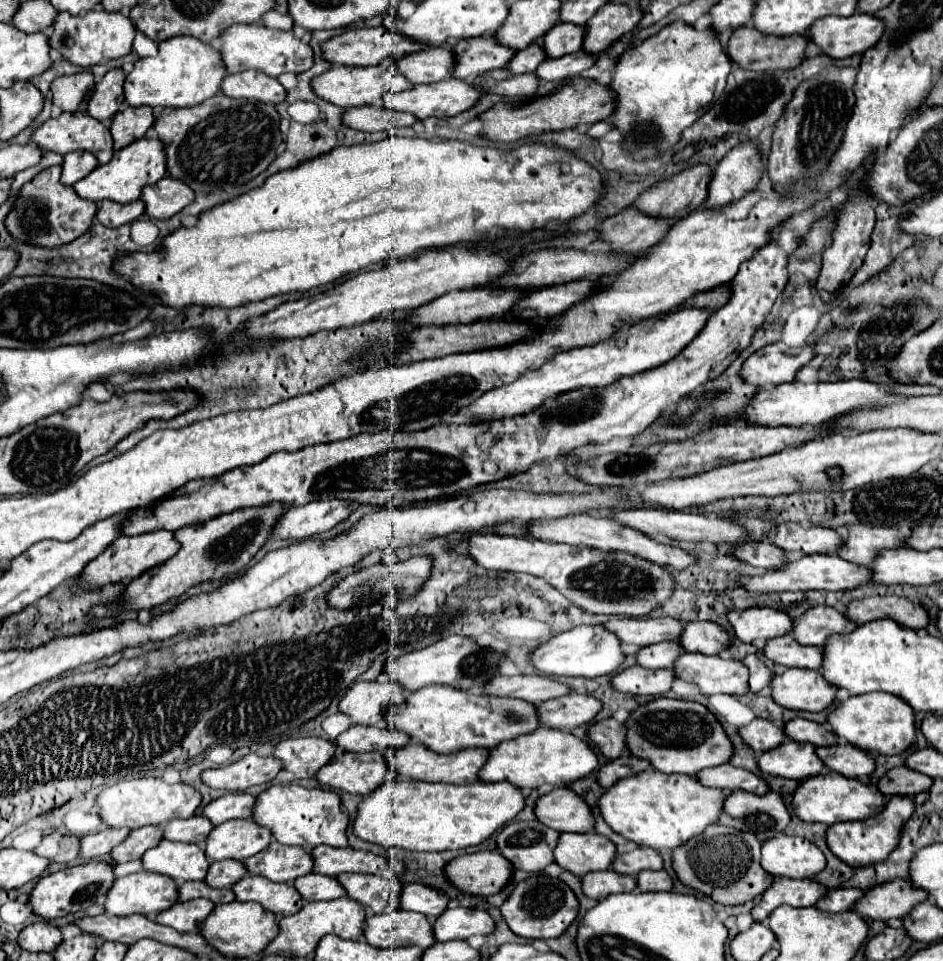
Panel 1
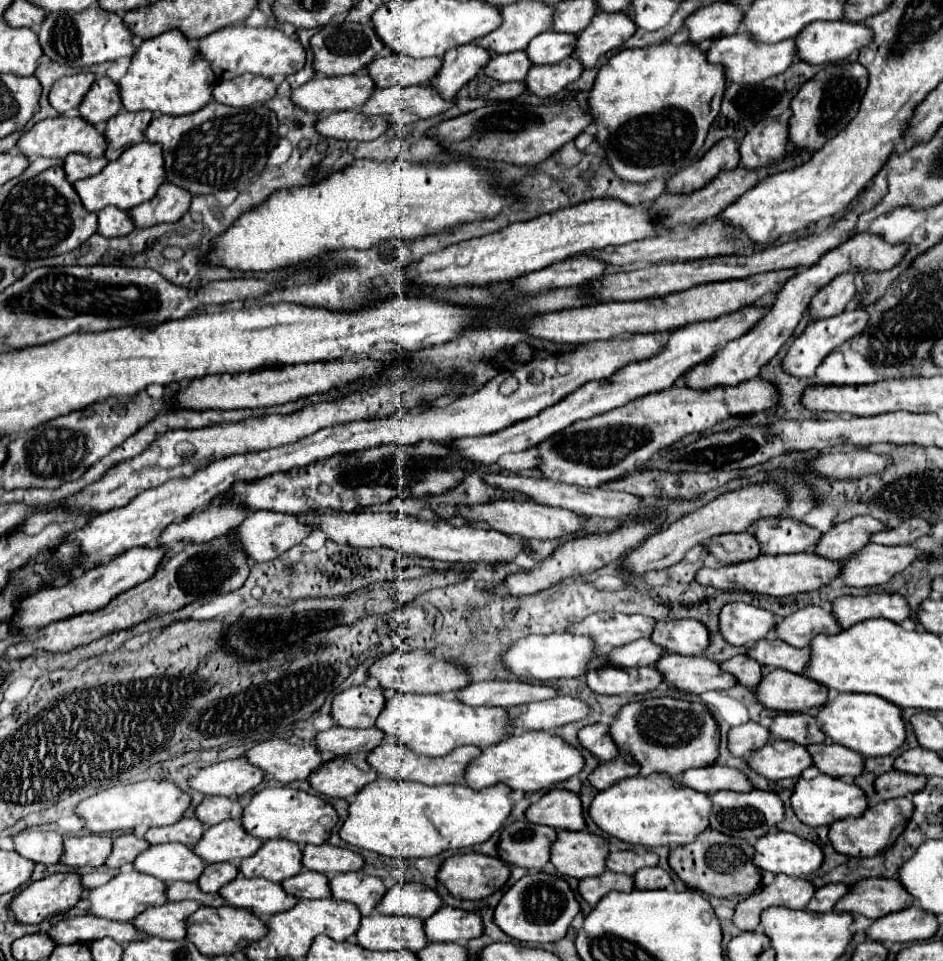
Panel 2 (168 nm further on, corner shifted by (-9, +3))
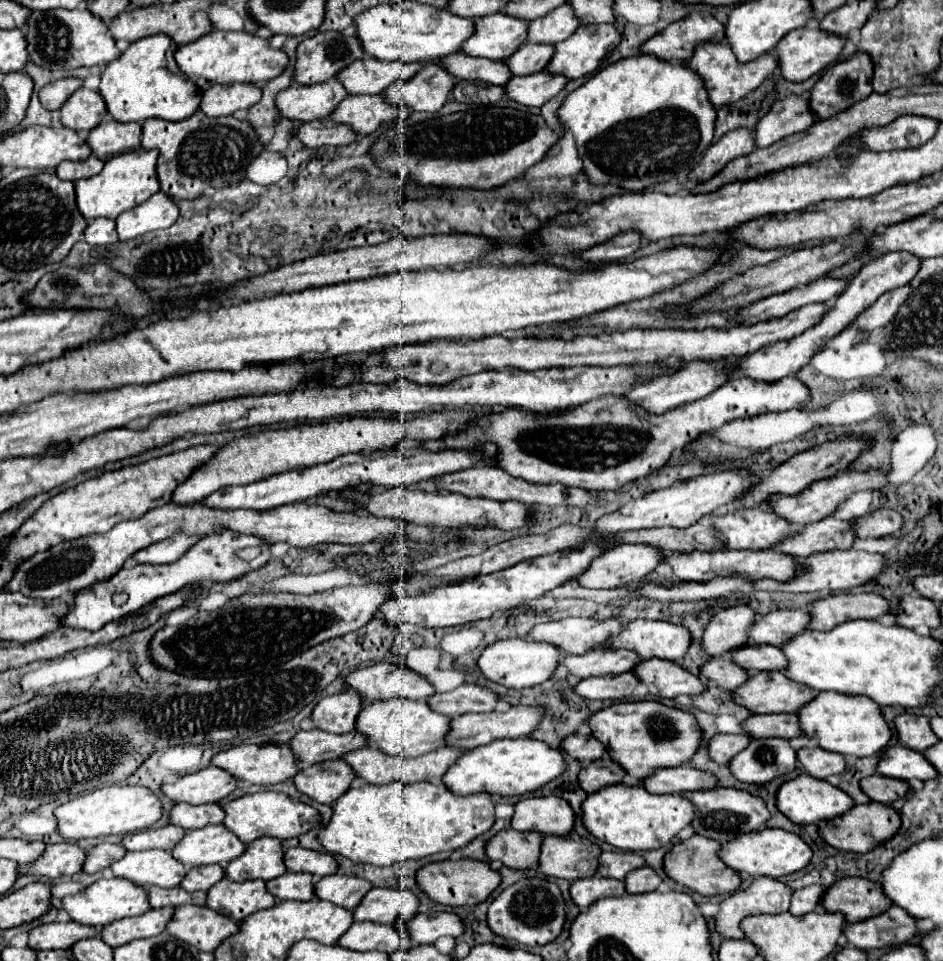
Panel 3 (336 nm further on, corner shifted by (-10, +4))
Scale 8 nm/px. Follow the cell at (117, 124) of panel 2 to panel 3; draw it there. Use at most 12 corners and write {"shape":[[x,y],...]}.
{"shape":[[104,120],[86,144],[100,160],[140,148],[140,124]]}

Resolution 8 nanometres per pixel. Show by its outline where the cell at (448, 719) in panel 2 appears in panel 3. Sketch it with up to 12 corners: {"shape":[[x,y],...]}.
{"shape":[[392,698],[362,708],[356,732],[390,756],[444,746],[450,718]]}

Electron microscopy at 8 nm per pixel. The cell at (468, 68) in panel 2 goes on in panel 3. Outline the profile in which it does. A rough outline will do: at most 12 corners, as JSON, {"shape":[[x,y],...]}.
{"shape":[[426,64],[384,90],[386,104],[438,112],[456,78]]}

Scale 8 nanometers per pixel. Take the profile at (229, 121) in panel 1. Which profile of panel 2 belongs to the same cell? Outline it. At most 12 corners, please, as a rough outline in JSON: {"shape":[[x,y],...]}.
{"shape":[[263,103],[153,117],[167,181],[195,193],[255,181],[279,143]]}

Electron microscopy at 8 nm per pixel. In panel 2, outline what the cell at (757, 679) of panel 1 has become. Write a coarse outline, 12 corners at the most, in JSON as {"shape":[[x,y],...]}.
{"shape":[[745,655],[723,661],[721,669],[733,673],[739,685],[757,687],[761,665]]}

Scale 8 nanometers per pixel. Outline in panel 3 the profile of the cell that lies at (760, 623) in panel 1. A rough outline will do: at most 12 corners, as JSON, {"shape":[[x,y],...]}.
{"shape":[[746,604],[714,614],[704,652],[720,656],[748,644],[754,610]]}

